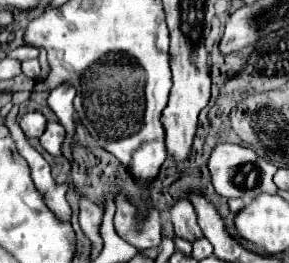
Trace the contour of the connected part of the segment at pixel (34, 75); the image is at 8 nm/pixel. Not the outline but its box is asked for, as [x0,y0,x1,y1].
[21,59,41,79]

